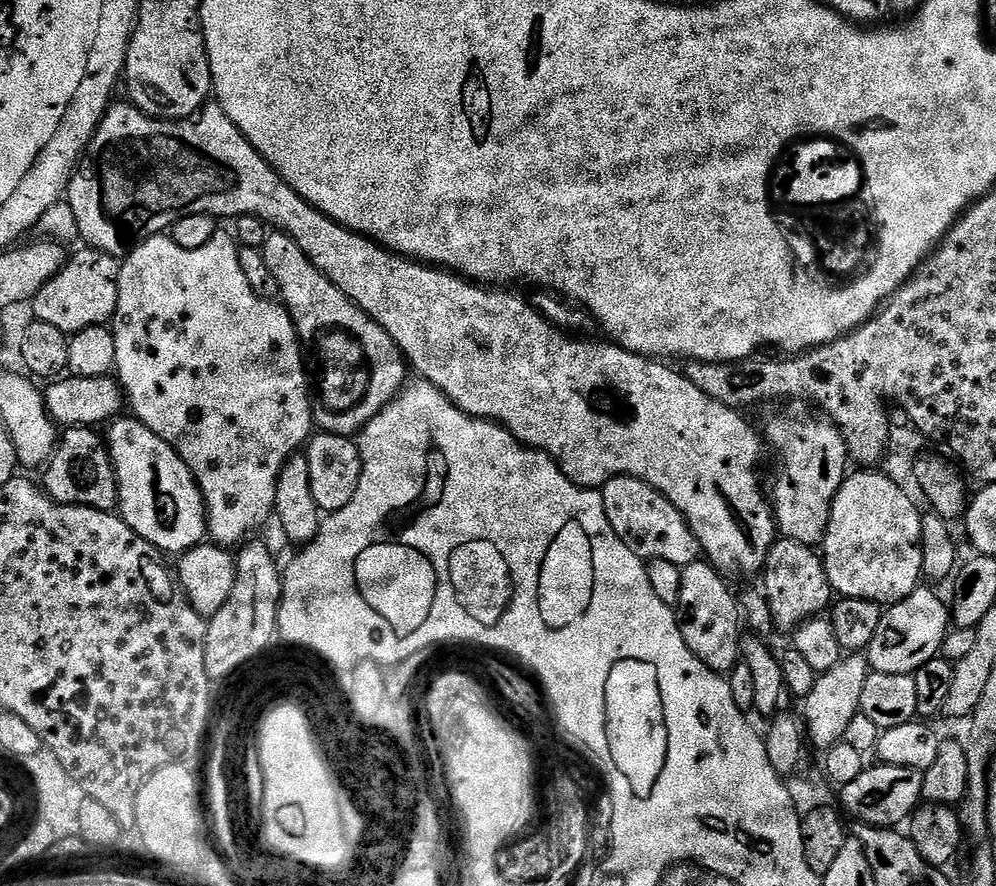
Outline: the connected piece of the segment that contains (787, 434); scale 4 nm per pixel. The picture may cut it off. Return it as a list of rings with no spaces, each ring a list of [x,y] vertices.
[[[804,406],[792,407],[796,408],[782,413],[781,416],[770,417],[768,425],[762,428],[763,439],[771,447],[772,444],[776,447],[776,477],[772,480],[772,492],[770,488],[770,503],[772,512],[776,516],[779,535],[783,539],[820,546],[823,545],[824,535],[828,532],[830,510],[834,506],[834,498],[850,472],[848,447],[839,428],[828,419],[827,415],[817,414]]]

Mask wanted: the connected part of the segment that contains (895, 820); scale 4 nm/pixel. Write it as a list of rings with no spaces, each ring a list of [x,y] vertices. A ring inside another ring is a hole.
[[[877,763],[876,768],[872,766],[865,767],[862,774],[858,774],[858,778],[854,778],[854,782],[843,785],[844,792],[844,808],[843,811],[849,817],[857,816],[855,819],[864,824],[871,824],[874,828],[890,828],[900,826],[900,823],[907,821],[917,808],[921,807],[922,797],[924,794],[924,773],[916,768],[907,768],[906,766],[890,766],[889,764]]]

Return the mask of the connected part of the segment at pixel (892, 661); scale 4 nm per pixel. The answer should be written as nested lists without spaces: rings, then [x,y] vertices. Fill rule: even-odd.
[[[927,586],[915,588],[906,598],[891,605],[885,611],[882,622],[878,622],[878,631],[874,642],[866,650],[869,669],[882,674],[906,674],[911,676],[926,662],[940,656],[940,647],[950,631],[950,608],[936,592]]]

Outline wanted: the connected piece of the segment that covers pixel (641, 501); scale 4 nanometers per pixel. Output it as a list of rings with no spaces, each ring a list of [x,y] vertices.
[[[613,476],[602,489],[606,518],[614,526],[614,534],[634,550],[645,562],[661,560],[674,562],[680,569],[701,559],[702,549],[694,530],[690,528],[684,515],[654,486],[629,476]]]

